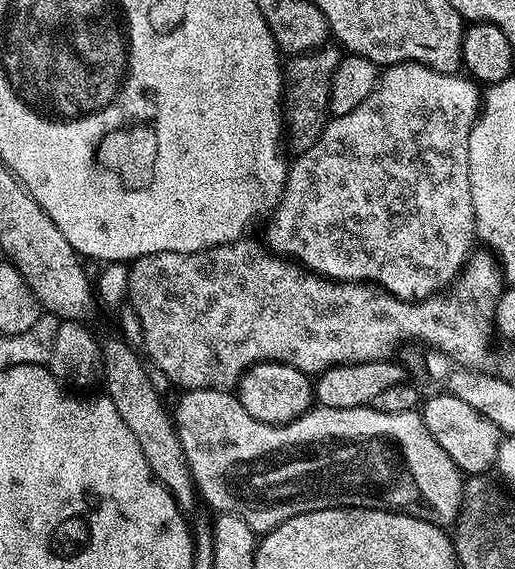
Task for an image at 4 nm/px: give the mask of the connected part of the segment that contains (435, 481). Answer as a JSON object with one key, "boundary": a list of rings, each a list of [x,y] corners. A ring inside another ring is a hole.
{"boundary":[[[195,388],[193,390],[186,390],[181,393],[182,397],[178,400],[178,412],[176,408],[176,427],[178,430],[178,437],[180,442],[184,446],[184,454],[186,455],[186,461],[190,467],[190,474],[194,478],[194,483],[196,485],[197,491],[202,492],[202,496],[215,508],[215,513],[218,514],[229,514],[232,516],[238,516],[244,522],[248,522],[248,526],[256,534],[265,534],[272,531],[276,526],[280,526],[284,522],[288,522],[288,518],[296,518],[300,514],[305,512],[315,512],[316,510],[324,510],[325,508],[385,508],[387,510],[393,510],[395,512],[404,512],[411,516],[419,516],[422,520],[431,521],[439,526],[450,526],[457,521],[458,514],[462,510],[462,485],[464,483],[463,473],[458,469],[457,466],[452,462],[452,458],[448,456],[446,451],[440,446],[440,442],[436,442],[436,438],[432,436],[428,430],[428,426],[422,420],[421,411],[415,410],[413,412],[405,412],[404,414],[384,414],[383,412],[378,412],[372,407],[364,408],[349,408],[348,410],[340,410],[339,408],[324,408],[321,406],[311,407],[309,412],[305,412],[300,418],[296,418],[290,424],[265,424],[260,422],[256,418],[252,418],[252,414],[248,414],[248,410],[244,410],[244,406],[239,402],[237,395],[230,390],[219,390],[217,388]]]}

